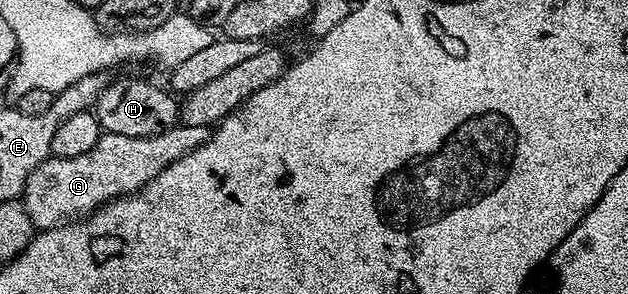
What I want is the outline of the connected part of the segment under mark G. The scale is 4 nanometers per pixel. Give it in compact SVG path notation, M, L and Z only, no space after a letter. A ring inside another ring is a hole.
M176 124L153 136L117 136L100 133L97 144L82 156L57 158L48 156L27 178L21 201L23 209L31 217L36 231L52 230L65 222L80 216L94 214L100 206L124 194L136 194L153 176L160 174L169 164L181 160L193 152L202 142L207 141L209 130L206 126L185 126Z

